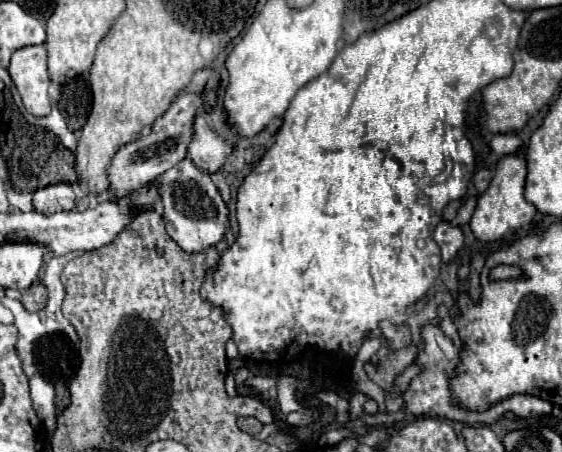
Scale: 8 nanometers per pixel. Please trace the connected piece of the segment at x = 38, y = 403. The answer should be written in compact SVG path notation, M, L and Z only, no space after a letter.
M39 374L31 376L31 400L37 416L51 434L55 430L55 388Z

